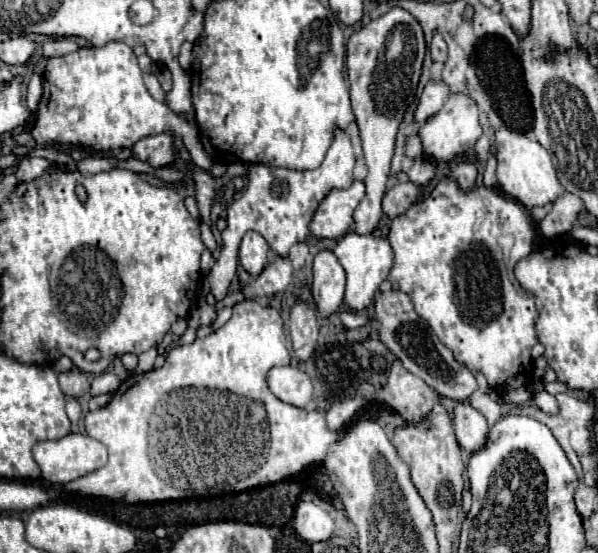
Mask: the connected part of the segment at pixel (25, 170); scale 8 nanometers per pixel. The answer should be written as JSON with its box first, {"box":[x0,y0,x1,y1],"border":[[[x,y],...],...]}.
{"box":[16,156,50,180],"border":[[[24,156],[16,168],[16,178],[18,180],[34,180],[38,178],[50,162],[46,158],[36,158],[36,156]]]}

